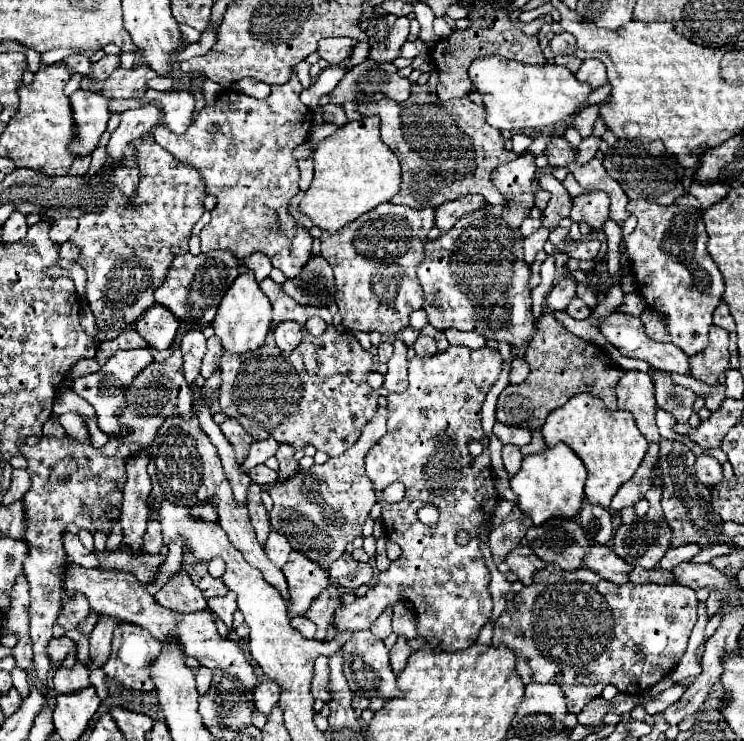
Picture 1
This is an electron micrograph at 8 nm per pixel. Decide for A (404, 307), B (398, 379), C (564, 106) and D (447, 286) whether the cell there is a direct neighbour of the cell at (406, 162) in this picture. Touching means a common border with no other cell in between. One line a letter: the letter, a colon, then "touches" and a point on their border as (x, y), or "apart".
A: touches (410, 206)
B: apart
C: touches (487, 122)
D: touches (496, 187)

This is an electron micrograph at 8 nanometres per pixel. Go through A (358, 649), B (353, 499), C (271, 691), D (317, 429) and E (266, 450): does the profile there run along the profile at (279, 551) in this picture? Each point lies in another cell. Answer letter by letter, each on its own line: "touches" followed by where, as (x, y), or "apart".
A: apart
B: touches (284, 536)
C: apart
D: apart
E: apart

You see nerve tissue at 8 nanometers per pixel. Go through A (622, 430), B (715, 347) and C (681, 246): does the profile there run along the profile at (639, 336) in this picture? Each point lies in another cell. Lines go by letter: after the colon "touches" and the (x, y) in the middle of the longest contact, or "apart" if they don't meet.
A: apart
B: touches (690, 367)
C: touches (680, 348)

